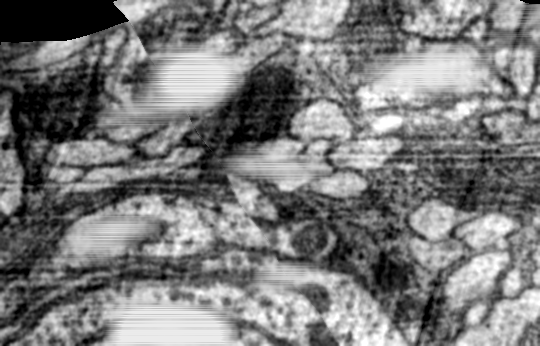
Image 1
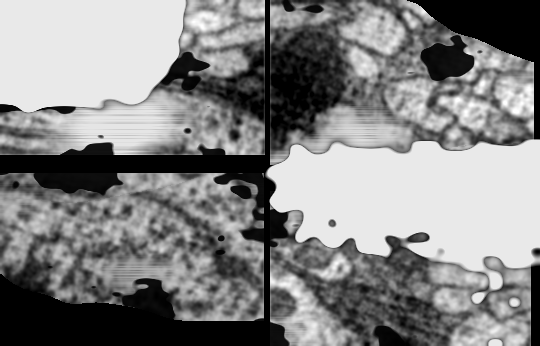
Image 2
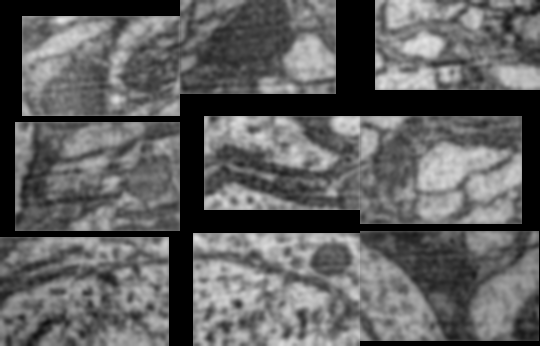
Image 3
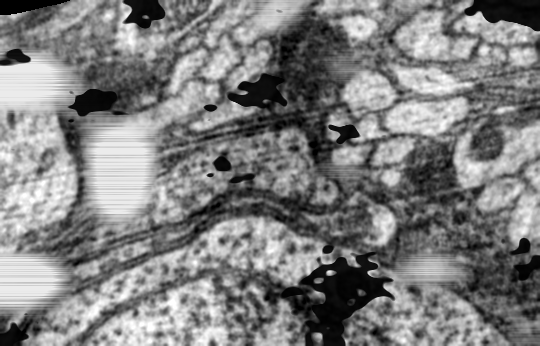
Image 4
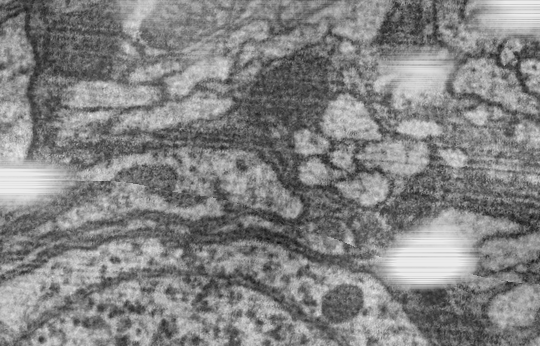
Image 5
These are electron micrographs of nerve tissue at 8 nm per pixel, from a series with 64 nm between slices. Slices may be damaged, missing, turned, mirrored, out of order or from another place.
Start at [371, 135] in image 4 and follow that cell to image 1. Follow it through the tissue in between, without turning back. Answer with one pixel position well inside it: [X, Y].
[315, 159]

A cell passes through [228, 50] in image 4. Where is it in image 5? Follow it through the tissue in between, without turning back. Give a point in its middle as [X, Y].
[220, 68]

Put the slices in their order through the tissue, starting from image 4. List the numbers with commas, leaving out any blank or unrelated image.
4, 2, 3, 5, 1

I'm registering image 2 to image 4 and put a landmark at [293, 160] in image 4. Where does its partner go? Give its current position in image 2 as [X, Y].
[245, 146]

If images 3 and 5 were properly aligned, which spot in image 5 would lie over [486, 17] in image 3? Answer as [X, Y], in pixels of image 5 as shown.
[496, 116]

